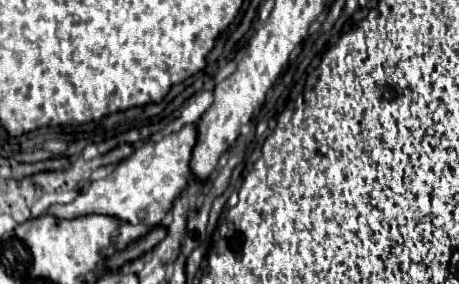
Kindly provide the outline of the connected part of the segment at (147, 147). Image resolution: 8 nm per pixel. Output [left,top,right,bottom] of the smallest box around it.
[47,126,197,224]

